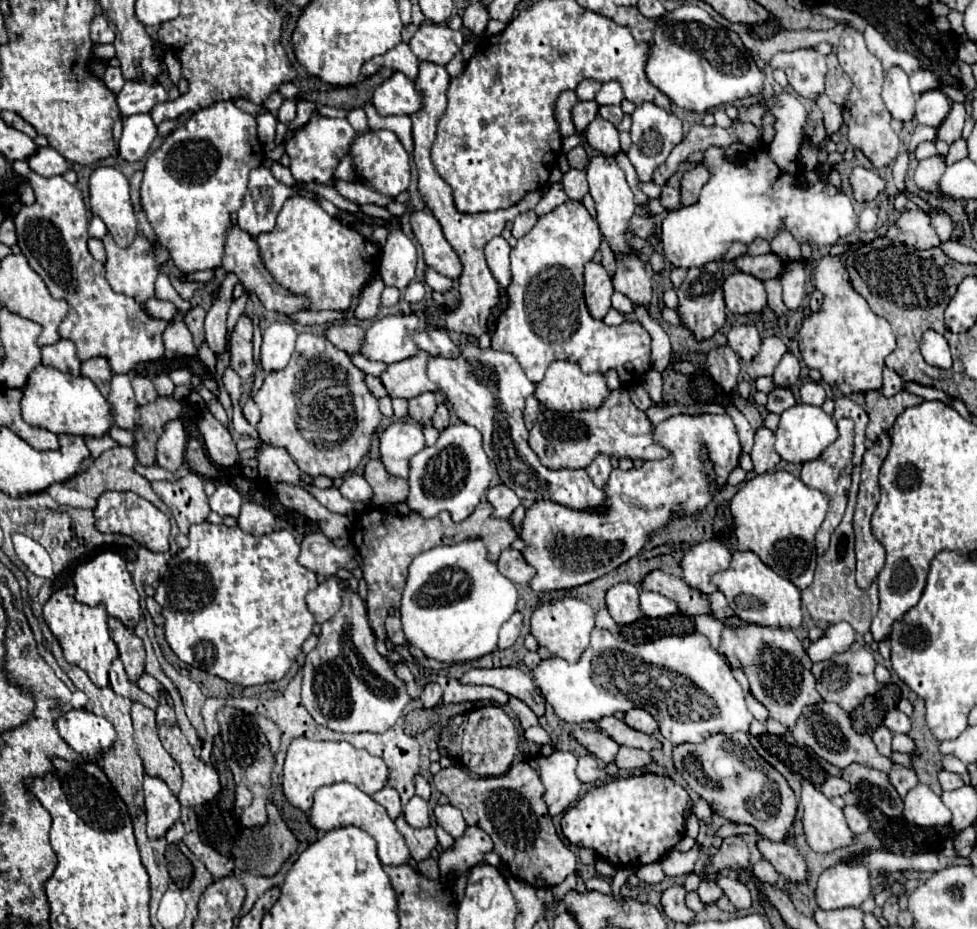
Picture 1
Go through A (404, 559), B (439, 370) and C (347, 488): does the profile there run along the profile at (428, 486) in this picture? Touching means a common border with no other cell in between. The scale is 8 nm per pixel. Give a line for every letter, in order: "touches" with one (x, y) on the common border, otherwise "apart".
A: touches (447, 512)
B: touches (481, 440)
C: apart

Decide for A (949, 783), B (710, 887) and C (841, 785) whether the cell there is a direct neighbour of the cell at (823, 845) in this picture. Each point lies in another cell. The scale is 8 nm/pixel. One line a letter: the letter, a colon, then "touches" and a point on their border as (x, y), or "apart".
A: apart
B: apart
C: touches (823, 793)

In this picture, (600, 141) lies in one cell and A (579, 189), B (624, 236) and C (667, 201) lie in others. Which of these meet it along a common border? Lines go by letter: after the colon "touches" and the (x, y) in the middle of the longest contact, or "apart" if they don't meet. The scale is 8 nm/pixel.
A: apart
B: touches (604, 154)
C: apart

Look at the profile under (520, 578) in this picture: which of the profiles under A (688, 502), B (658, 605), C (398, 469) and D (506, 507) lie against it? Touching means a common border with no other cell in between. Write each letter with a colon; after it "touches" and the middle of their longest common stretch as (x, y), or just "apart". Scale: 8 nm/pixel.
A: touches (531, 566)
B: apart
C: apart
D: apart

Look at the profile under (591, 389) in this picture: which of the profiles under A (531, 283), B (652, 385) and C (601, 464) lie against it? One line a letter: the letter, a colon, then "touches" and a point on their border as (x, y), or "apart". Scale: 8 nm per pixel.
A: touches (574, 363)
B: apart
C: apart

